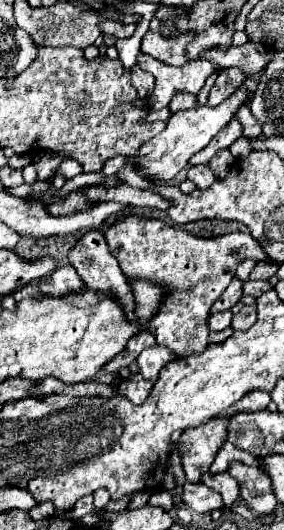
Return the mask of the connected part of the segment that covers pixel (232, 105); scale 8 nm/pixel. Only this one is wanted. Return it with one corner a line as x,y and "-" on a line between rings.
241,87
239,91
235,91
227,101
223,101
221,105
217,107
209,107
209,105
203,105
203,107
195,107
195,109
187,109
187,111
177,111
171,115
171,119
167,121
167,127
155,135
153,139
149,139
147,143
143,143
143,147
139,147
137,151
137,157
131,157
129,163
141,173
143,179
149,179
149,181
169,181
173,179
185,165
189,165
189,159
201,151
217,133
219,129
223,129
229,119
235,115
235,111
245,103
245,97
249,95
247,87

